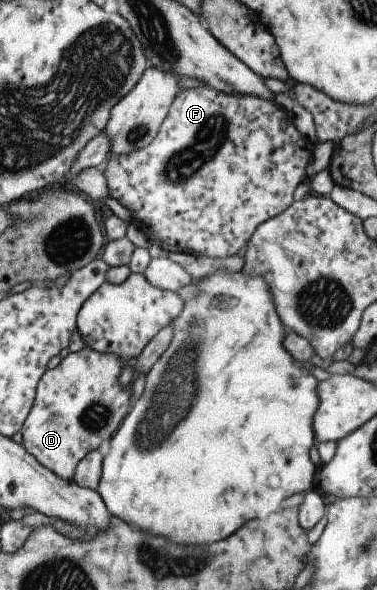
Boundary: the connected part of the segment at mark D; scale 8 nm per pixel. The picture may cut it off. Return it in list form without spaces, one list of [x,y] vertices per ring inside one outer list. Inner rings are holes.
[[[85,346],[69,352],[52,369],[44,370],[35,387],[35,395],[26,419],[21,425],[21,446],[42,467],[66,481],[73,479],[77,463],[89,452],[98,448],[102,441],[110,439],[127,415],[130,408],[131,383],[121,388],[118,378],[122,365],[116,355],[96,352]]]

